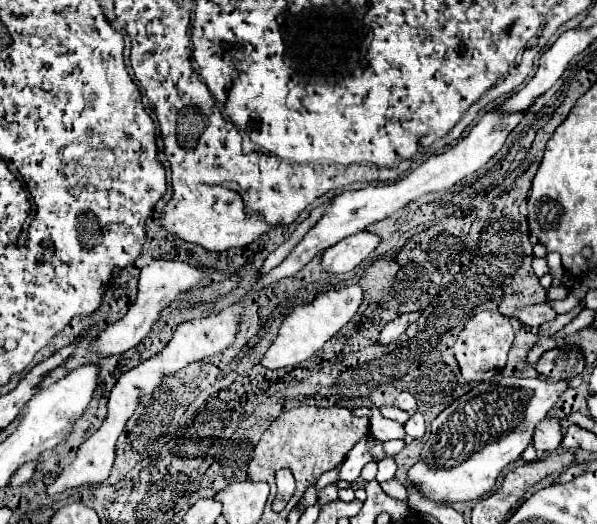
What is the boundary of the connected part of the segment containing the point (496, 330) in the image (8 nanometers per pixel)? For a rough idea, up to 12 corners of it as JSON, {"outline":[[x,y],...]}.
{"outline":[[482,311],[454,345],[464,379],[480,383],[506,365],[514,327]]}

